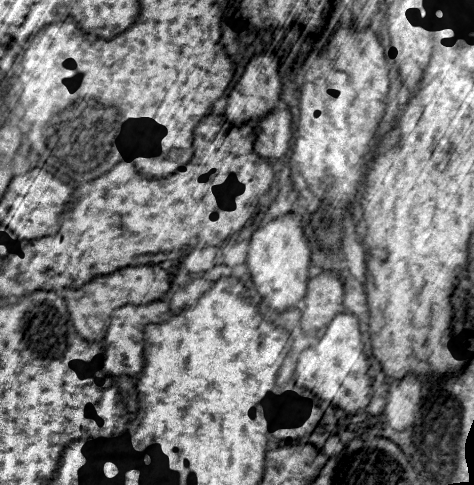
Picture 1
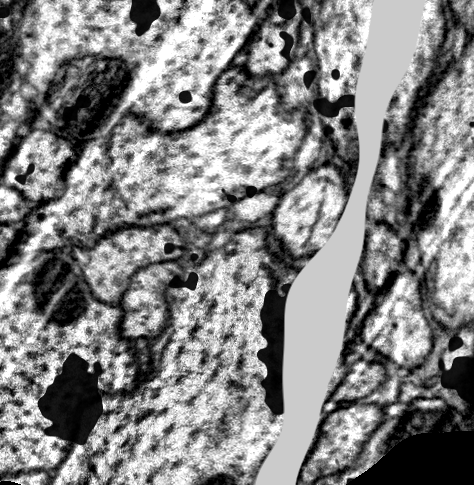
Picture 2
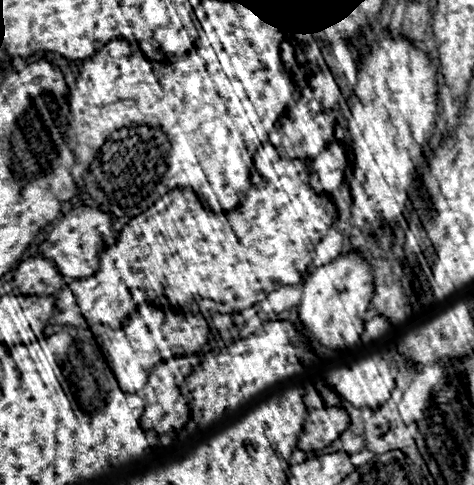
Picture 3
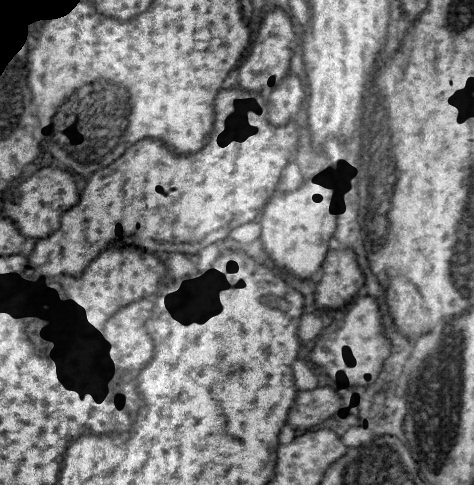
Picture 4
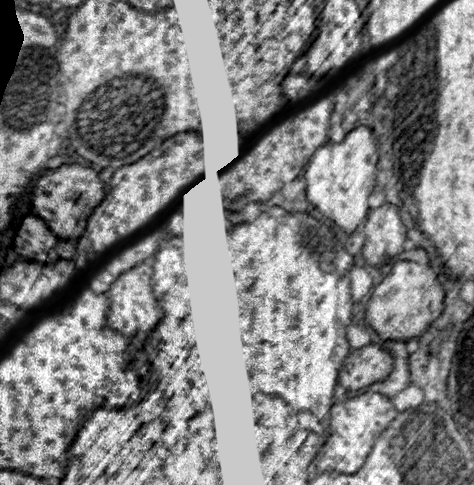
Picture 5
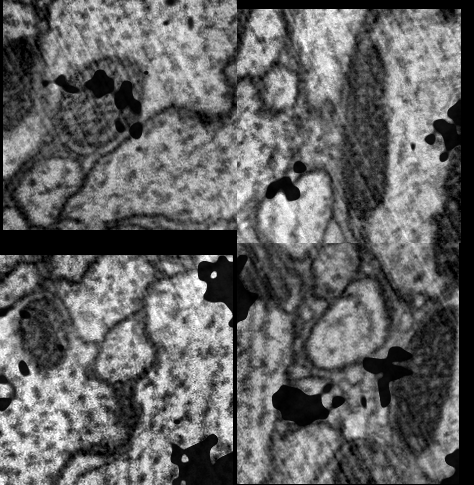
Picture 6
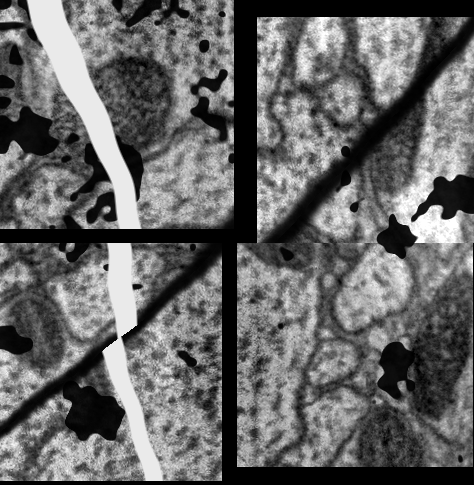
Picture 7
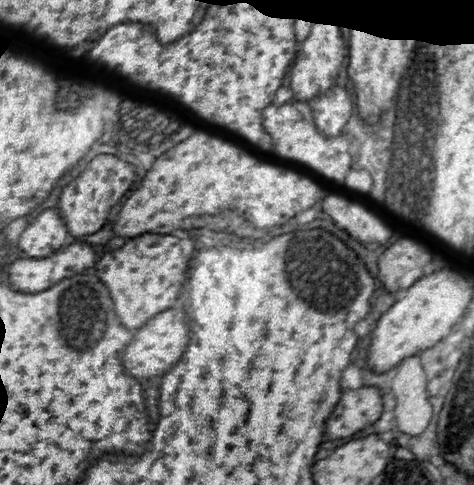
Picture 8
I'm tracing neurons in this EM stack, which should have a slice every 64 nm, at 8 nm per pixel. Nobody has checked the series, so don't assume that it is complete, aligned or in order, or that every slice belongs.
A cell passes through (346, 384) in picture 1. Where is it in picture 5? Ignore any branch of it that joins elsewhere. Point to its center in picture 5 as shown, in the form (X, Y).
(410, 299)

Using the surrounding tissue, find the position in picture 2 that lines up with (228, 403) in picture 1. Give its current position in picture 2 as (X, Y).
(240, 362)

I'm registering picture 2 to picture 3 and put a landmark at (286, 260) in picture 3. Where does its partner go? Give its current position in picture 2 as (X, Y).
(266, 163)

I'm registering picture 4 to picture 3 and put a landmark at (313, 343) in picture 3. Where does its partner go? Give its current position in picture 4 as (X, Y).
(271, 281)

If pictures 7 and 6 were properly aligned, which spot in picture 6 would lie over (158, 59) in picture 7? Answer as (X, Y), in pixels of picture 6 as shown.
(139, 51)

